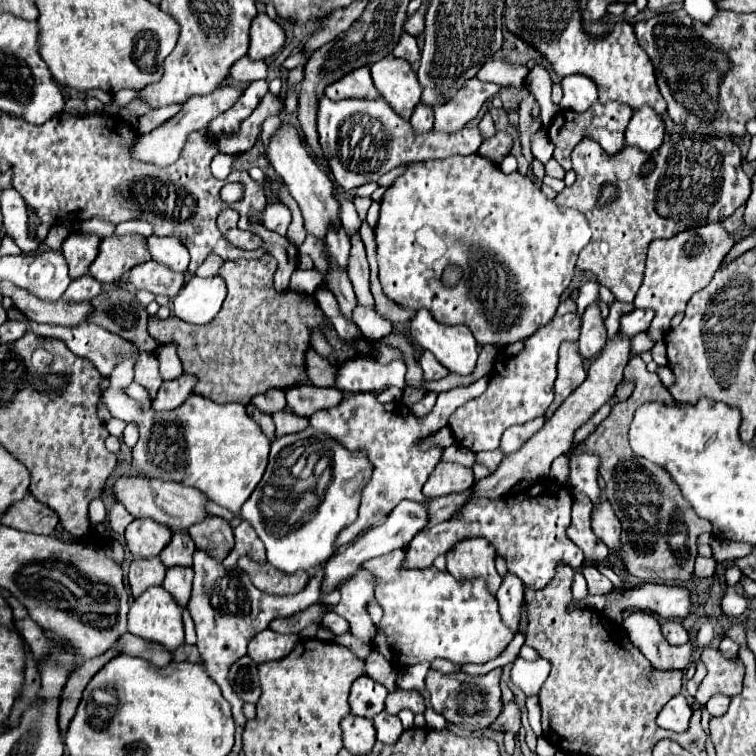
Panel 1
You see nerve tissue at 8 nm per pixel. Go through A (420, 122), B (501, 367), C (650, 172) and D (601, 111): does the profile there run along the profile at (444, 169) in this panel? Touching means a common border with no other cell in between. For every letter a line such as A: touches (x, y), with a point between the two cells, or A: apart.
A: apart
B: touches (530, 335)
C: touches (587, 221)
D: apart

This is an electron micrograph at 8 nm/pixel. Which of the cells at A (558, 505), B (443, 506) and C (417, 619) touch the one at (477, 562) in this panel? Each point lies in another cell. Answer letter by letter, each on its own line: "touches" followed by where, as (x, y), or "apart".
A: touches (476, 537)
B: apart
C: touches (471, 578)

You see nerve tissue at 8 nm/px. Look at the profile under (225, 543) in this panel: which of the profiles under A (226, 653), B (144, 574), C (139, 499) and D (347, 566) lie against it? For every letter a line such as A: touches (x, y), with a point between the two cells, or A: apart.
A: touches (209, 555)
B: apart
C: touches (196, 523)
D: apart

